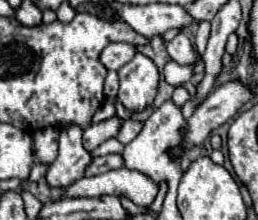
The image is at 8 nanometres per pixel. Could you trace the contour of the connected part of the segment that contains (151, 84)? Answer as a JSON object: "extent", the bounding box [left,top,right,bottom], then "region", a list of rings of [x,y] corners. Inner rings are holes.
{"extent":[117,53,159,111],"region":[[[135,53],[135,57],[119,69],[119,83],[117,99],[131,111],[143,111],[155,99],[159,71],[149,57]]]}

